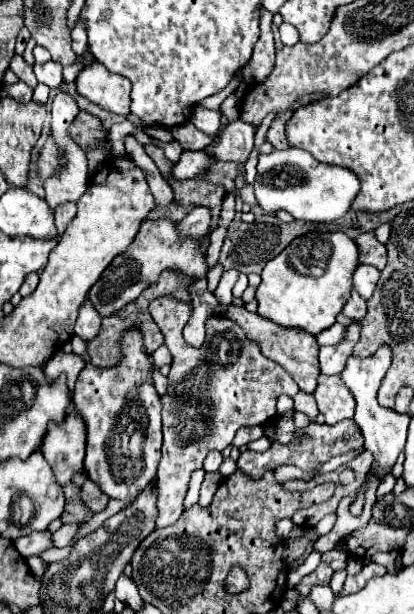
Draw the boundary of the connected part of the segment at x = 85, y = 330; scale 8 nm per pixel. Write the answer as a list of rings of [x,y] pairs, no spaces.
[[[86,300],[82,306],[80,306],[80,312],[78,312],[78,320],[76,320],[76,328],[74,332],[84,338],[84,340],[90,340],[98,334],[98,328],[100,328],[100,314],[96,312],[96,308],[92,308],[92,302]]]

